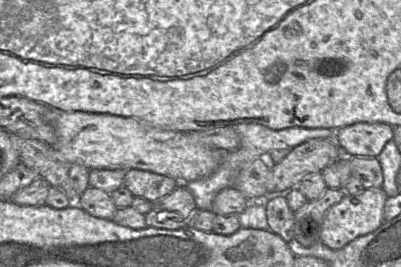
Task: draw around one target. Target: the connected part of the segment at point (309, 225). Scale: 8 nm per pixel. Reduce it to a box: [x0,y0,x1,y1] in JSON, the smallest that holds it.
[294,187,345,247]

